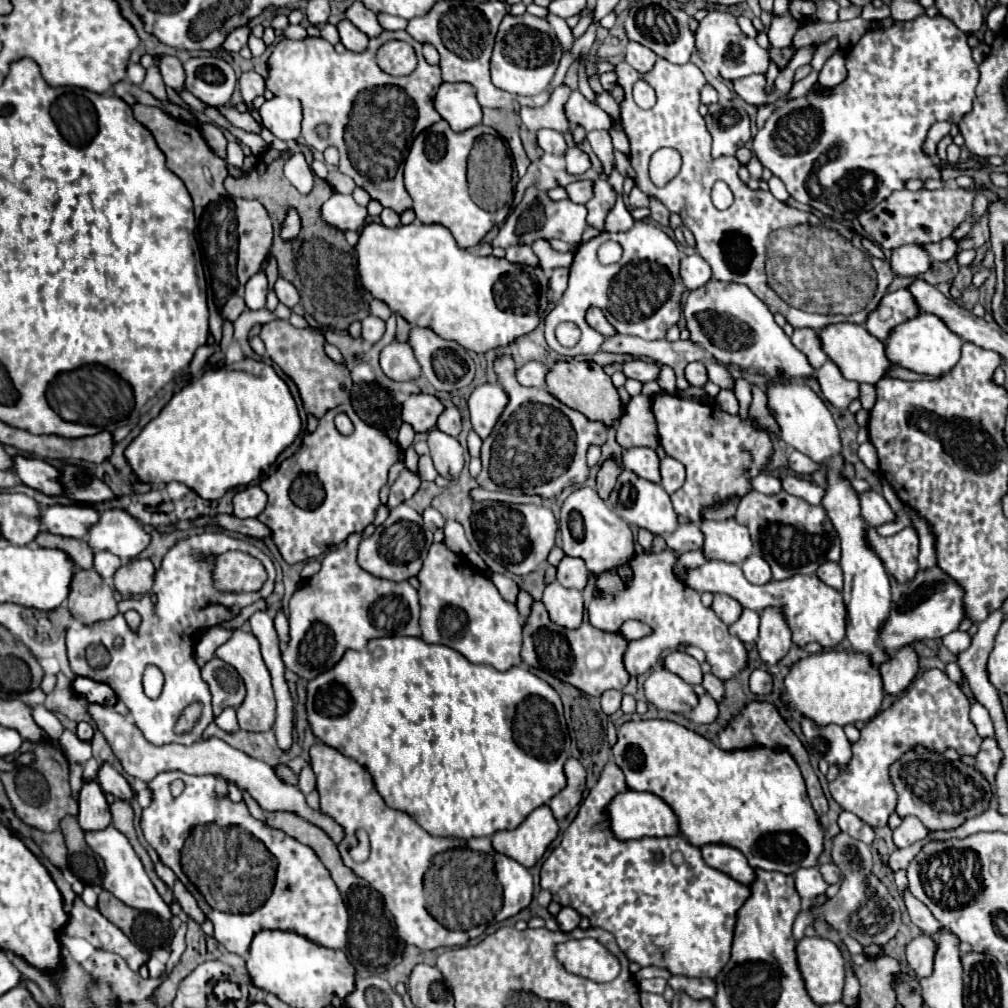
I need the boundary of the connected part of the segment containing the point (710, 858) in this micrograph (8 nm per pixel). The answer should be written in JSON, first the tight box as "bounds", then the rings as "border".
{"bounds":[701,844,755,886],"border":[[[707,844],[707,846],[701,846],[701,856],[711,868],[725,872],[727,876],[731,876],[733,880],[745,886],[749,886],[755,880],[755,870],[749,866],[747,858],[731,846]]]}

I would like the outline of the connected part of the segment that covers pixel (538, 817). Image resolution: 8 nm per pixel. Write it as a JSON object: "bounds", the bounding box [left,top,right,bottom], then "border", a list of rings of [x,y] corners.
{"bounds":[491,806,559,868],"border":[[[541,806],[533,810],[515,830],[493,834],[491,842],[497,852],[517,860],[525,868],[531,868],[543,858],[549,844],[557,838],[557,832],[559,826],[551,808]]]}

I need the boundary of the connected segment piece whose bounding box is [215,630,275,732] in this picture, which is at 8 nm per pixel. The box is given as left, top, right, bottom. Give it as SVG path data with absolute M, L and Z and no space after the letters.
M233 630L231 638L215 650L215 656L219 660L227 662L229 666L233 666L245 682L247 694L245 694L245 700L241 702L241 706L237 708L237 720L241 722L239 724L241 730L251 730L251 732L269 730L275 722L275 698L273 698L273 690L271 690L271 676L261 658L257 638L247 630Z

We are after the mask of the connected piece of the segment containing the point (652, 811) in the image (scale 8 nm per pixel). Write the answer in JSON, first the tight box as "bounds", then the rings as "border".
{"bounds":[607,792,679,840],"border":[[[619,792],[613,796],[613,800],[607,804],[607,816],[609,816],[609,826],[615,838],[619,840],[633,840],[633,838],[643,838],[643,836],[677,836],[679,826],[673,810],[655,794],[649,792]]]}

